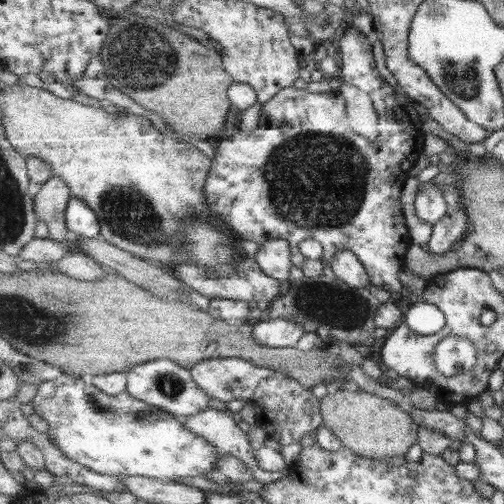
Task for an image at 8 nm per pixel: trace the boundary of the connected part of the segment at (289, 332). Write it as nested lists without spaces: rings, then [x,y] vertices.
[[[279,317],[267,319],[266,321],[253,322],[255,339],[259,343],[277,348],[295,347],[305,334],[305,329],[301,324]]]

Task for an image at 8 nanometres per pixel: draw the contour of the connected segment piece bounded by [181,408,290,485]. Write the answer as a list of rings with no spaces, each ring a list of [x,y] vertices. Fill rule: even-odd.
[[[209,408],[195,416],[183,417],[181,418],[181,421],[183,421],[189,429],[193,429],[193,432],[197,433],[197,435],[205,437],[209,443],[215,445],[219,454],[231,454],[231,456],[237,456],[239,460],[242,460],[247,464],[247,469],[253,474],[254,480],[262,485],[270,485],[290,473],[290,470],[287,470],[286,472],[267,471],[257,463],[255,447],[251,444],[249,435],[247,435],[245,430],[239,426],[237,415],[227,414],[226,410],[220,411]]]

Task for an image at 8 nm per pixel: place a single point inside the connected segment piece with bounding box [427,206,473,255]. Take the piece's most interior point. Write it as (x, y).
(450, 228)

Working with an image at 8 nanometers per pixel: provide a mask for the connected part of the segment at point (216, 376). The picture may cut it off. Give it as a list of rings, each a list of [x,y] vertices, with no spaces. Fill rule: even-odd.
[[[209,358],[190,369],[195,382],[208,394],[223,402],[243,399],[250,402],[259,383],[277,370],[257,366],[244,358]]]

